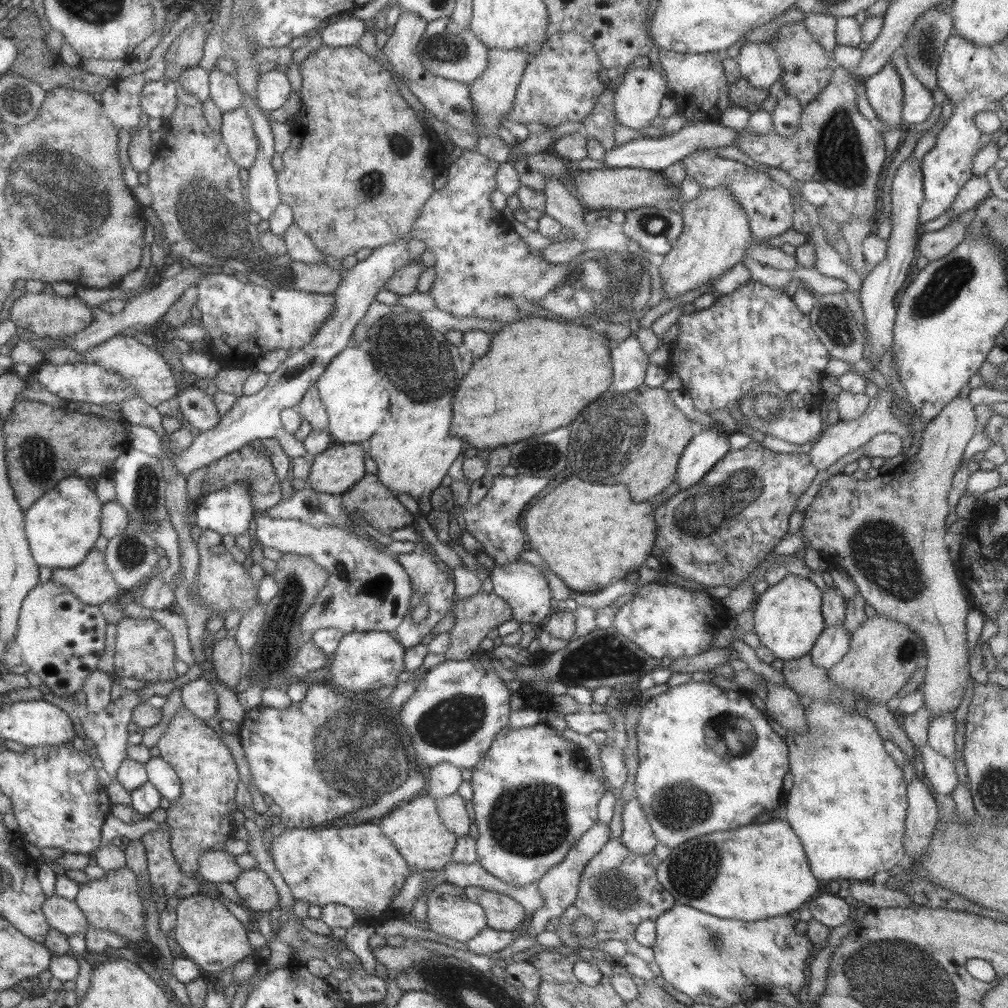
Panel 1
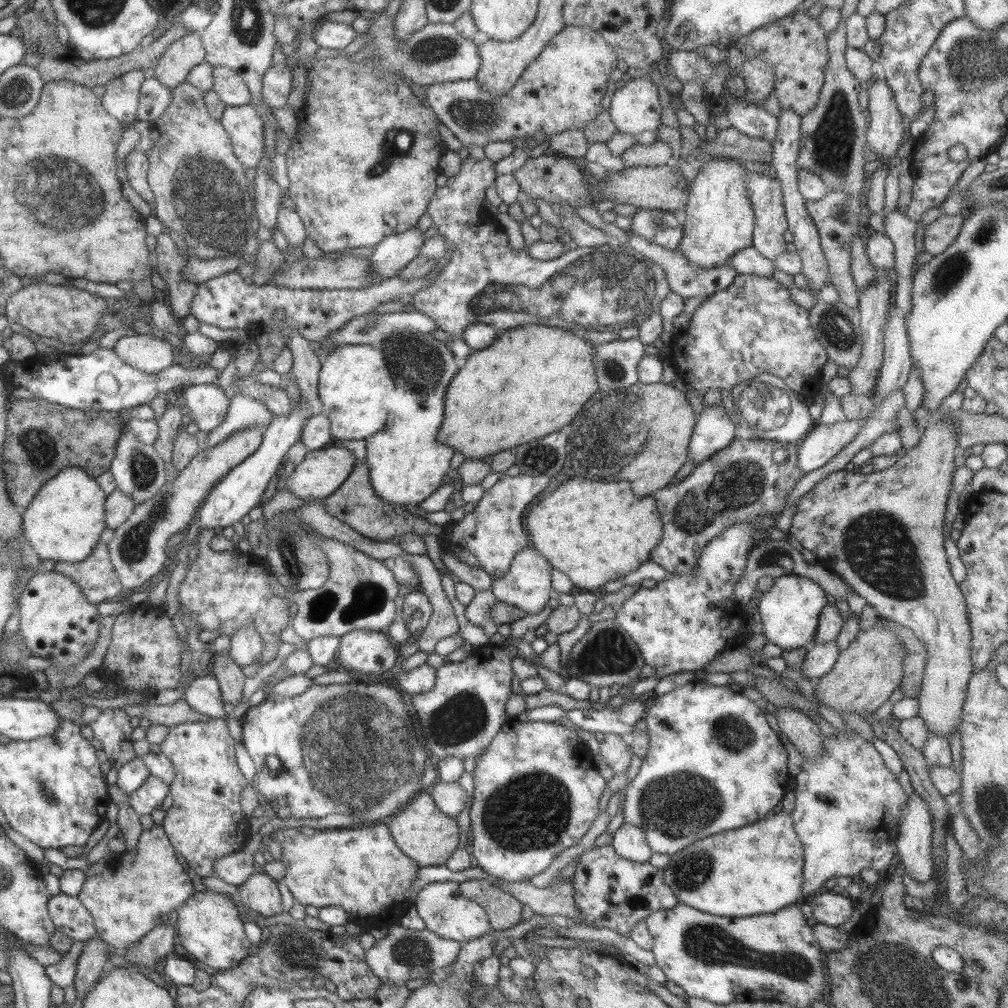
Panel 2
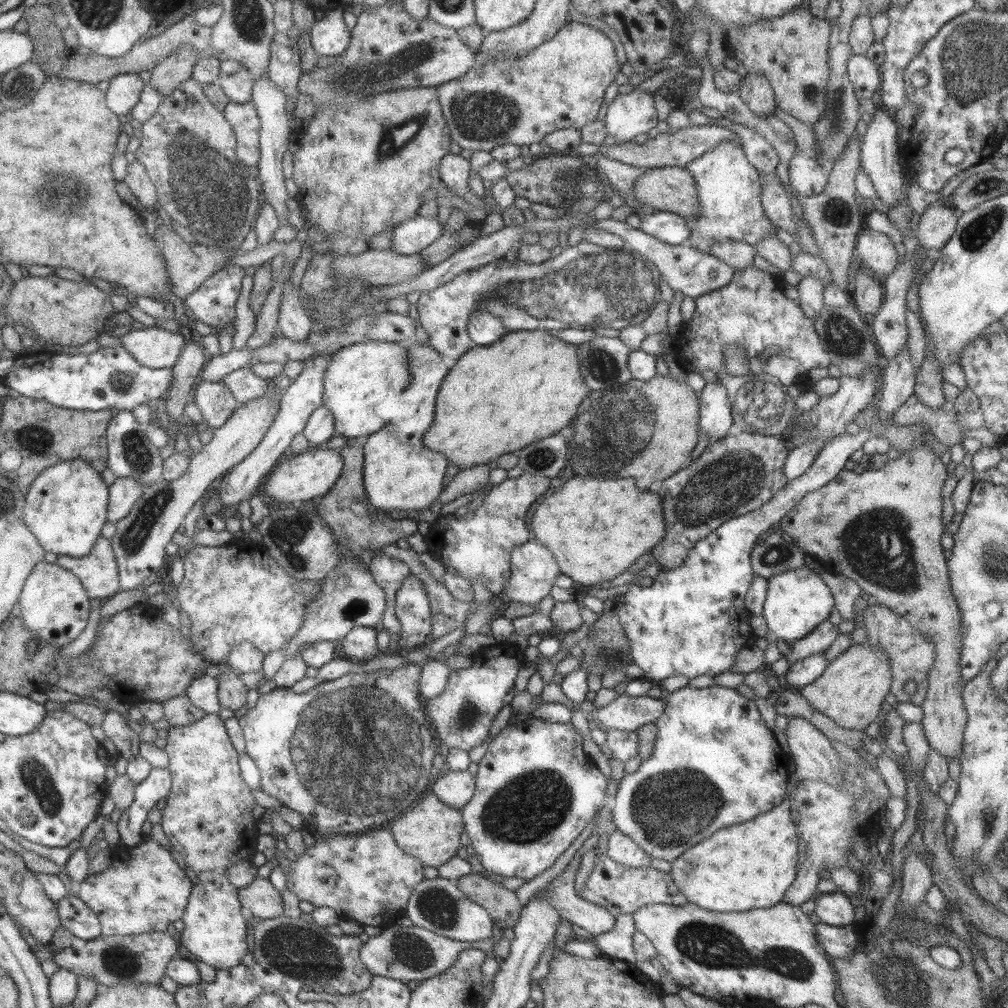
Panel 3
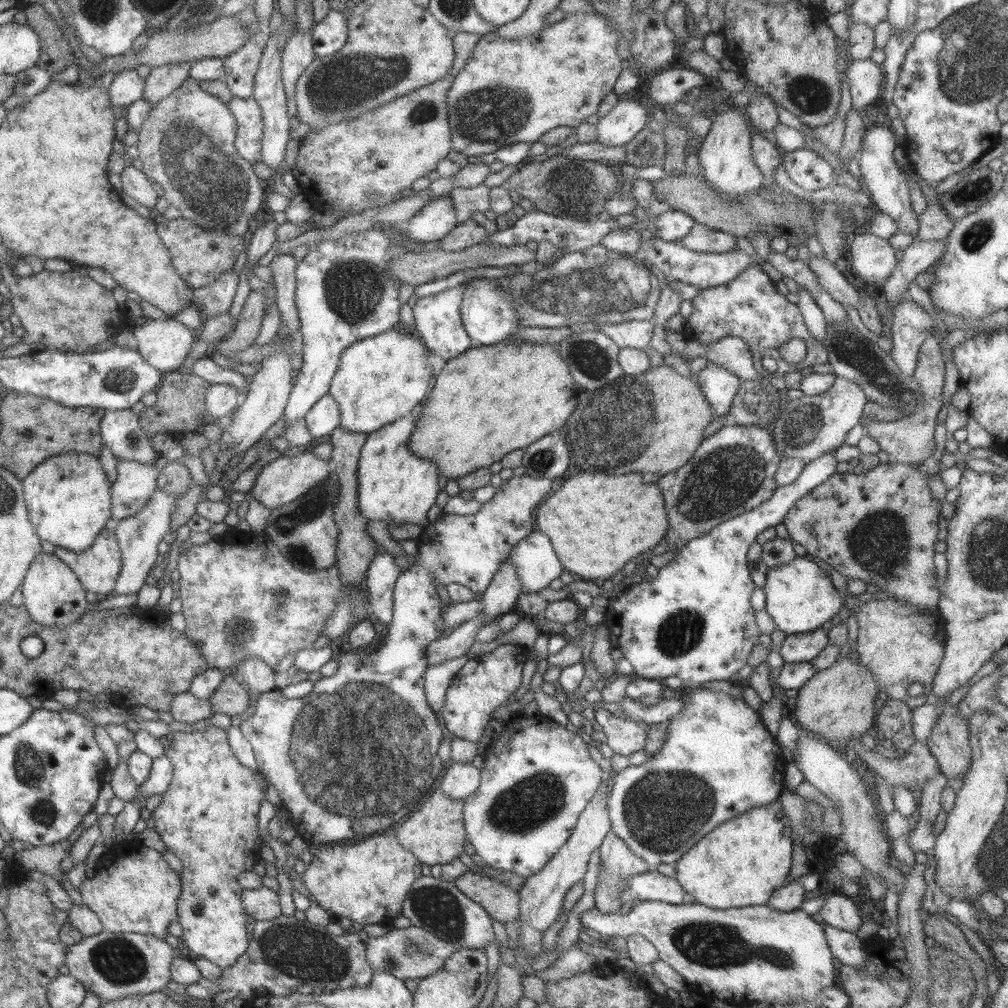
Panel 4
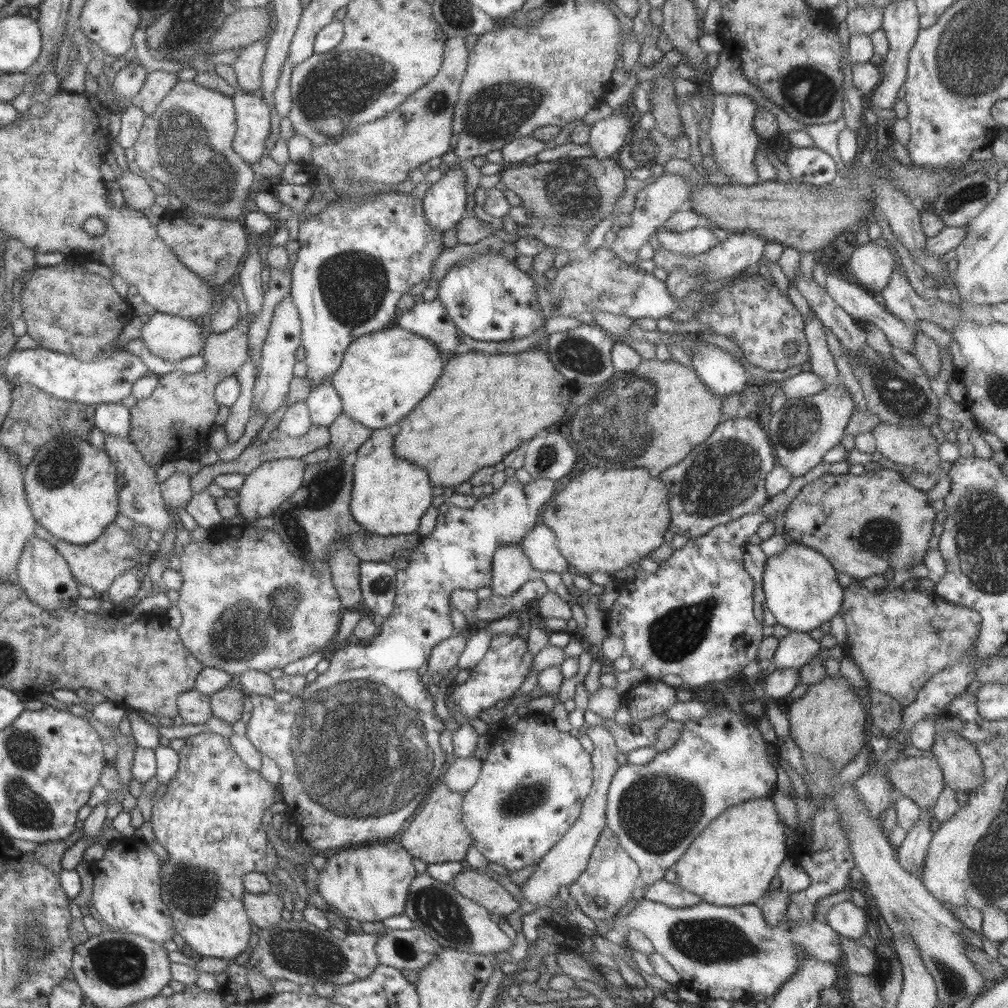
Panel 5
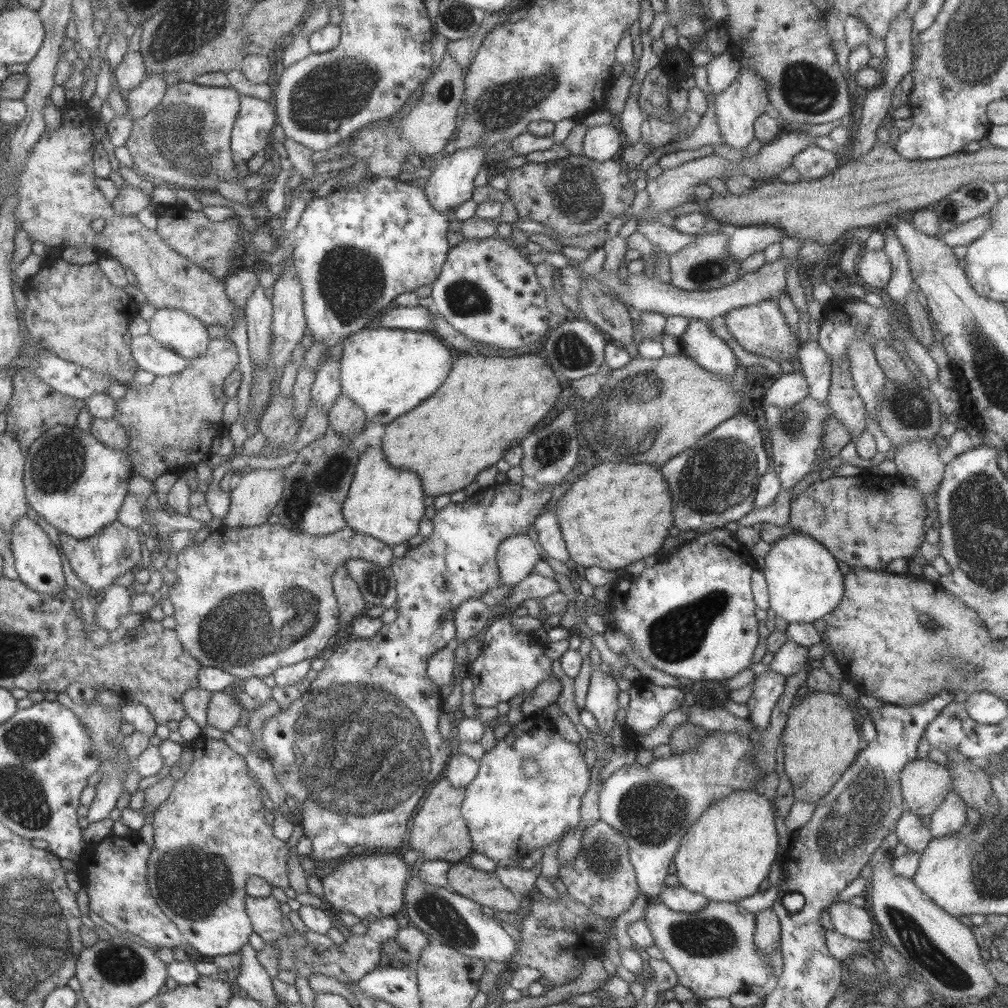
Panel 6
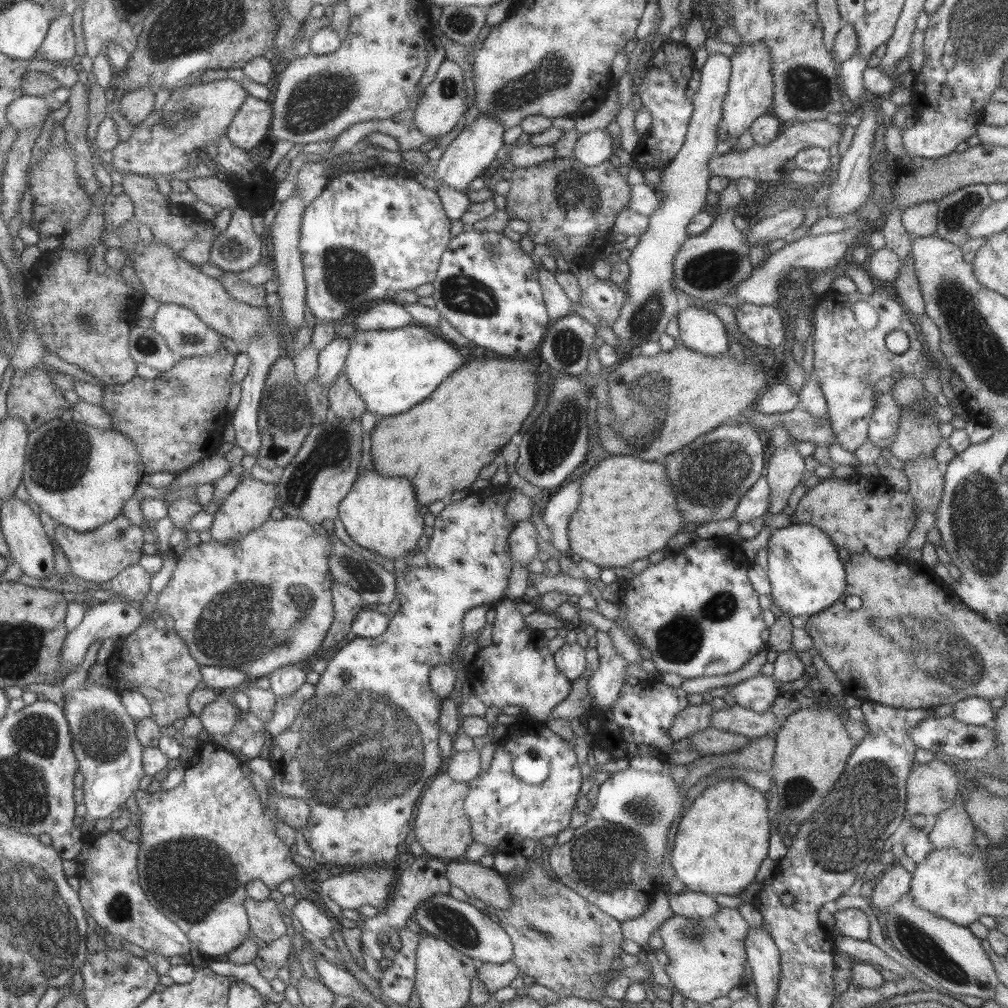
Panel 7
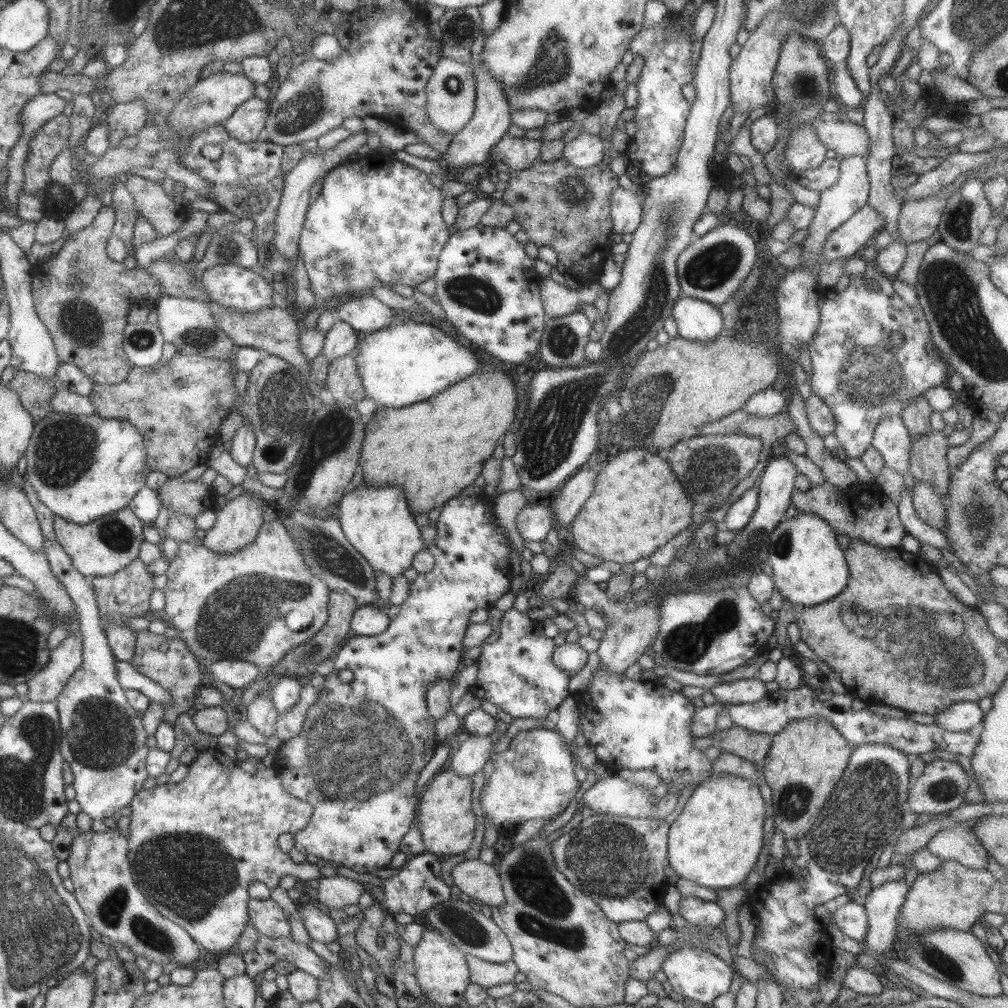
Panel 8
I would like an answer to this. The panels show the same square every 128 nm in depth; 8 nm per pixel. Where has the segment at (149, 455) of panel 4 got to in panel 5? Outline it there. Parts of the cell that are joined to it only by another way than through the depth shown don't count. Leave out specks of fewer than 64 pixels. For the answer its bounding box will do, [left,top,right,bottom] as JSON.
[94,403,130,440]

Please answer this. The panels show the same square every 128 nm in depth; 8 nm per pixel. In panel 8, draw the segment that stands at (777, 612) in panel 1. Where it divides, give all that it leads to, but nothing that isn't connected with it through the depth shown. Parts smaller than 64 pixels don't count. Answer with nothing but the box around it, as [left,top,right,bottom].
[767,512,849,608]

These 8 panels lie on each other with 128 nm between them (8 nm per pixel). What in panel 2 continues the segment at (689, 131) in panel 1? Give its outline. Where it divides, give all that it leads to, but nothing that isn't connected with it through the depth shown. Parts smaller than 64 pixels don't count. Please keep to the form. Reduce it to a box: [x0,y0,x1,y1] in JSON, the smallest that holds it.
[619,138,671,167]

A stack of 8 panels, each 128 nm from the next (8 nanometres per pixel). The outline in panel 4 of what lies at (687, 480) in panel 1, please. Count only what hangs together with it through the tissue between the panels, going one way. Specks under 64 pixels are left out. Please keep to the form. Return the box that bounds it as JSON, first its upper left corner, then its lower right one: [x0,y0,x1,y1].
[695,361,741,419]

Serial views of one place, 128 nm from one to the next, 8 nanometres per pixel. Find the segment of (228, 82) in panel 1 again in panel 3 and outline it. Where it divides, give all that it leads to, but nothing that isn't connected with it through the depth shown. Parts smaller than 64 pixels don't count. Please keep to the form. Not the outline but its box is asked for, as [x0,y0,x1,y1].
[217,60,254,103]

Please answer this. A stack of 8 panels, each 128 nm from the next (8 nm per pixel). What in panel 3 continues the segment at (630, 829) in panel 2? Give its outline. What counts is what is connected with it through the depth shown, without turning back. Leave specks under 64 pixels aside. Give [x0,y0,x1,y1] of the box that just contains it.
[604,830,650,868]

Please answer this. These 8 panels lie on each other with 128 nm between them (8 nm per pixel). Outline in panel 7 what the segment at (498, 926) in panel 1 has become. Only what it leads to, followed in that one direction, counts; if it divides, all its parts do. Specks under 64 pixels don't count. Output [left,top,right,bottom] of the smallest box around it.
[446,862,512,909]

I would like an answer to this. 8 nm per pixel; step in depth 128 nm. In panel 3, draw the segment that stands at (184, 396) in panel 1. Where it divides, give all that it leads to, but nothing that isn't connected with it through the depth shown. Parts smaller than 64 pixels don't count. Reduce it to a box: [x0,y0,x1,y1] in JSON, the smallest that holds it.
[191,381,239,430]

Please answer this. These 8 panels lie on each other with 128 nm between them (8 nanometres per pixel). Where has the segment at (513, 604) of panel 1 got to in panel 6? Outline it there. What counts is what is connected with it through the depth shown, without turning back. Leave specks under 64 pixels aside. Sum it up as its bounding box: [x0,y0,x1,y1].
[533,506,569,564]

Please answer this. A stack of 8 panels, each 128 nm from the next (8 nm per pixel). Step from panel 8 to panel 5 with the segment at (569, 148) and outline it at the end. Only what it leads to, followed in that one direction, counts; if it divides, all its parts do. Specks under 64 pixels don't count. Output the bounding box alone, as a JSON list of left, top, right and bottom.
[589,110,633,160]

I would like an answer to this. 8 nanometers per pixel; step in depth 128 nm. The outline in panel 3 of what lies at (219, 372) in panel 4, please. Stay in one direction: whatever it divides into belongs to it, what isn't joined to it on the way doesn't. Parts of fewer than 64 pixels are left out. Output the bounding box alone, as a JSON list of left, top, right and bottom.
[220,364,268,404]

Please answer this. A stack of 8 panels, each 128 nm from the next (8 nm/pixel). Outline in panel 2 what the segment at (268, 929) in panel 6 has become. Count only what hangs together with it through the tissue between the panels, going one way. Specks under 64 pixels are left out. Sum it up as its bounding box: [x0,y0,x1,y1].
[238,872,282,918]

